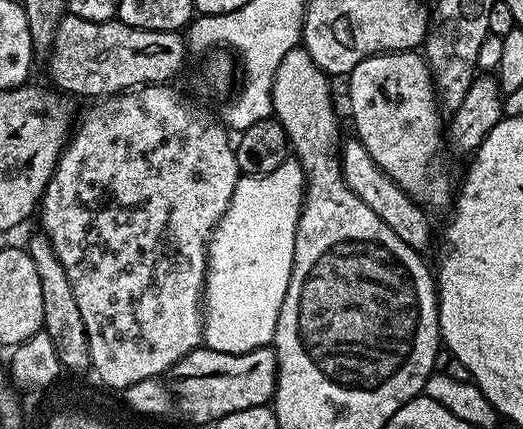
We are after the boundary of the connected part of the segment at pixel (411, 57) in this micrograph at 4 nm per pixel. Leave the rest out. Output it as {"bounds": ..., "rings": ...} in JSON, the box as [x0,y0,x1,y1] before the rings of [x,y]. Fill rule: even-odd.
{"bounds":[346,50,454,209],"rings":[[[409,50],[367,56],[348,73],[346,83],[348,108],[356,127],[354,136],[366,146],[370,158],[417,204],[447,209],[454,200],[454,184],[439,168],[440,151],[446,148],[445,141],[440,141],[440,135],[446,132],[446,120],[432,87],[432,71],[423,55]]]}

